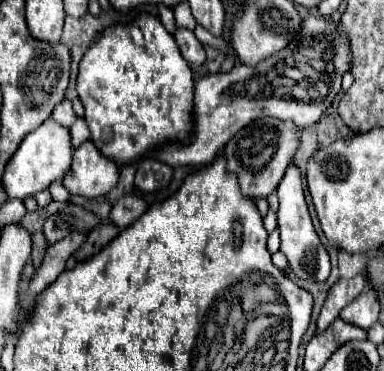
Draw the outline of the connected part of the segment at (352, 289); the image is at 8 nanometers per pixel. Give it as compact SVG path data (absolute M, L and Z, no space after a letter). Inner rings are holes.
M357 275L349 281L345 281L345 279L337 281L329 289L329 295L327 295L327 299L321 307L321 313L319 313L319 319L317 319L317 331L327 329L339 317L339 311L345 305L349 305L363 289L365 289L365 277L363 275Z

